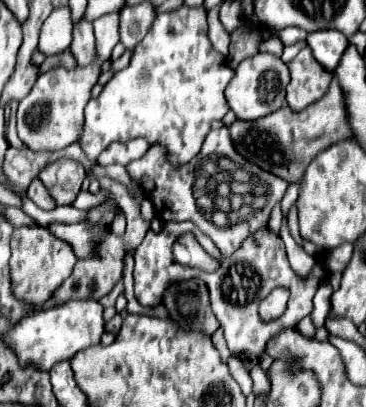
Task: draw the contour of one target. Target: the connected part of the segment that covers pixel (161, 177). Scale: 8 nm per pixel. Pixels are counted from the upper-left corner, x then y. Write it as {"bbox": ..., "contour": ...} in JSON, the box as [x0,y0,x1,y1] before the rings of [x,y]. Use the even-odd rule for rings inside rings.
{"bbox":[127,127,289,257],"contour":[[[227,127],[209,131],[201,151],[193,157],[193,161],[181,167],[169,163],[167,149],[161,145],[153,145],[141,159],[127,165],[129,175],[141,183],[145,197],[149,197],[161,221],[193,221],[225,257],[233,255],[251,233],[267,227],[273,207],[283,199],[289,187],[285,179],[279,179],[241,157],[227,133]],[[217,213],[225,215],[225,229],[213,225],[213,217]]]}

